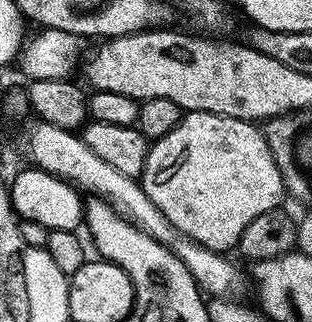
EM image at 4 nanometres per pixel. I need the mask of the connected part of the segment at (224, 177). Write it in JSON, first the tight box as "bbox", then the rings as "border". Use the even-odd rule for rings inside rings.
{"bbox":[141,112,284,253],"border":[[[186,112],[179,124],[165,137],[150,144],[141,176],[143,192],[157,205],[157,209],[179,230],[180,236],[208,247],[210,251],[227,253],[239,242],[245,225],[261,213],[274,211],[280,206],[279,198],[284,198],[283,178],[273,161],[273,153],[267,144],[267,136],[259,131],[254,122],[246,119],[234,119],[217,113]]]}

